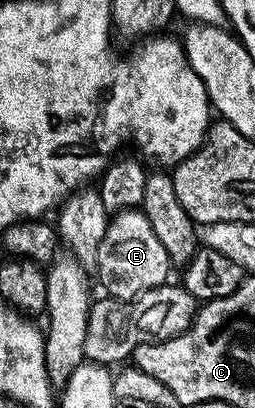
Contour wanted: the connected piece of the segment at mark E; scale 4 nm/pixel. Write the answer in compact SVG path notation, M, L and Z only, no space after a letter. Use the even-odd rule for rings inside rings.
M140 209L120 211L109 216L98 250L96 274L107 296L112 299L135 299L141 291L160 287L171 278L170 255L160 245L152 221Z

